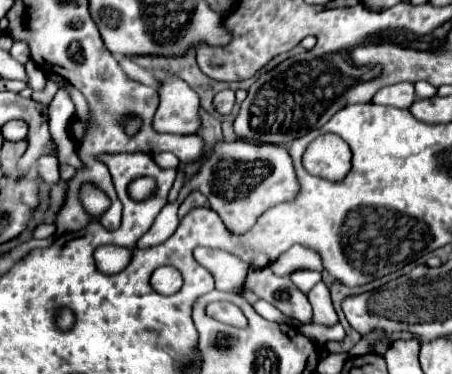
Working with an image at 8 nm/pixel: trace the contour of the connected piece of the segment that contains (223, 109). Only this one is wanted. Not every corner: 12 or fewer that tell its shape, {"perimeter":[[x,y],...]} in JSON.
{"perimeter":[[220,91],[214,97],[214,109],[230,115],[234,107],[234,91]]}

